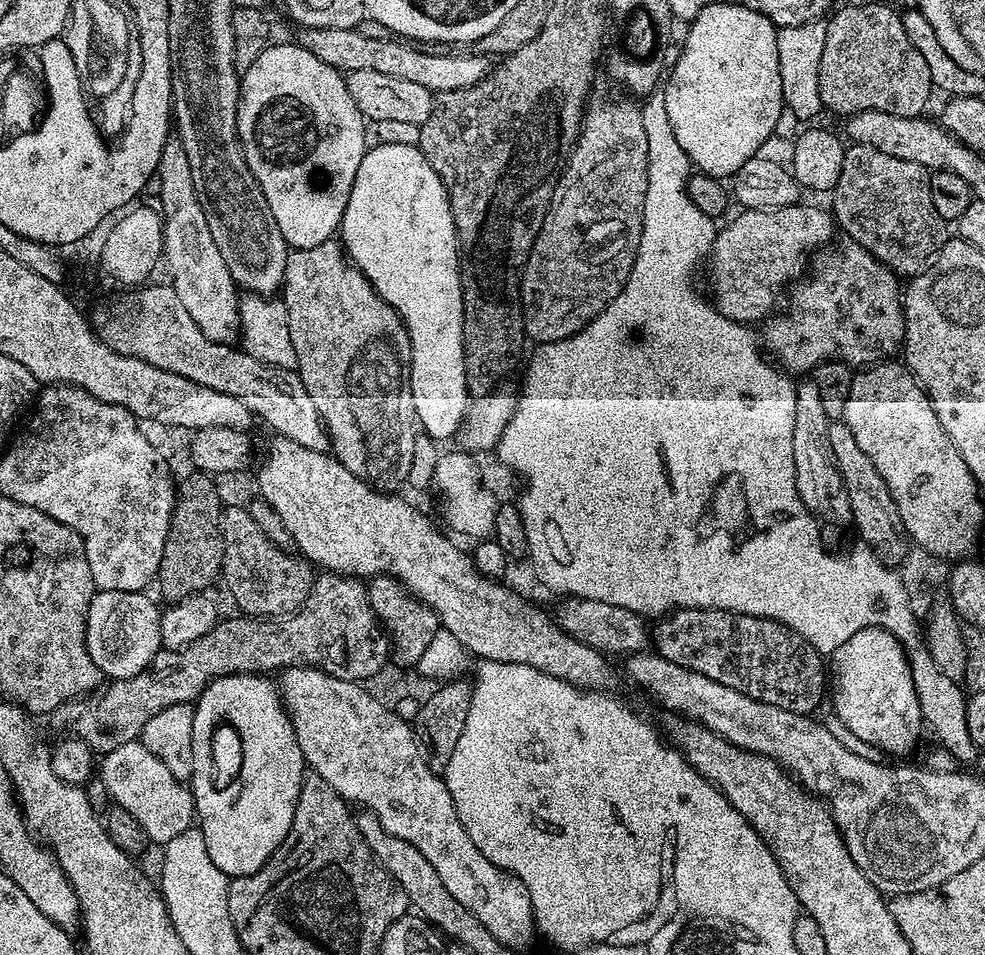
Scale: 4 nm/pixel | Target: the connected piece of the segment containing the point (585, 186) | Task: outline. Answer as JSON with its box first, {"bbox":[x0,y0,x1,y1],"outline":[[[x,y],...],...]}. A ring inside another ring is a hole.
{"bbox":[520,93,648,345],"outline":[[[591,93],[580,124],[580,137],[568,156],[542,226],[532,243],[524,271],[520,273],[520,308],[524,312],[524,335],[537,345],[553,344],[582,331],[626,286],[638,242],[642,238],[644,203],[648,189],[648,143],[645,113],[640,113],[631,95]]]}

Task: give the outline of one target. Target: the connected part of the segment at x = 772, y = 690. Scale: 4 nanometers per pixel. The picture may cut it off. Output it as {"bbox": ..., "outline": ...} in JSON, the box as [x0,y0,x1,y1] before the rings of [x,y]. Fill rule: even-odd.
{"bbox":[652,608,828,715],"outline":[[[681,608],[675,609],[674,611],[667,613],[664,617],[661,617],[655,624],[657,624],[657,626],[656,628],[654,626],[652,630],[652,644],[657,655],[666,658],[667,661],[674,662],[675,665],[685,666],[685,668],[688,670],[692,670],[695,673],[703,674],[706,676],[706,678],[711,678],[714,680],[714,682],[719,682],[724,686],[730,687],[730,689],[732,690],[738,690],[739,693],[746,694],[747,697],[754,698],[755,701],[766,702],[767,705],[779,706],[782,708],[782,710],[790,710],[791,713],[802,713],[804,715],[809,715],[810,713],[814,712],[814,709],[817,708],[823,696],[825,699],[826,691],[828,688],[828,672],[826,669],[826,664],[824,670],[824,664],[822,662],[822,660],[824,660],[823,655],[819,653],[816,648],[812,648],[811,646],[809,646],[809,644],[806,643],[806,641],[802,639],[801,636],[798,635],[796,631],[790,630],[789,627],[787,627],[782,623],[778,623],[777,620],[766,619],[764,616],[742,615],[736,612],[724,612],[718,610],[717,608]]]}

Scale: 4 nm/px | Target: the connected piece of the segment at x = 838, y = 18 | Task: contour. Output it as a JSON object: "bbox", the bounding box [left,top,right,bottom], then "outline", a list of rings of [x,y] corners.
{"bbox":[818,4,934,118],"outline":[[[848,4],[827,17],[826,46],[818,66],[820,102],[827,111],[841,112],[844,118],[866,110],[920,116],[934,95],[922,54],[910,46],[901,13],[888,4]]]}

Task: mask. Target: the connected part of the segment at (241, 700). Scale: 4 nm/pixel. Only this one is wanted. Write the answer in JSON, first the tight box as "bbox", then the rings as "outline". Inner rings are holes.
{"bbox":[190,672,306,878],"outline":[[[244,672],[241,676],[219,676],[204,687],[202,694],[194,702],[194,750],[198,750],[198,722],[206,720],[206,716],[212,714],[228,714],[230,730],[240,742],[238,770],[234,776],[228,776],[226,784],[218,786],[216,774],[214,782],[210,782],[210,766],[206,762],[198,762],[198,756],[194,756],[194,770],[190,781],[192,800],[196,803],[196,820],[204,835],[206,850],[210,850],[214,866],[218,866],[218,870],[222,870],[222,874],[230,878],[254,874],[272,857],[274,850],[278,850],[294,822],[298,794],[306,775],[304,755],[298,746],[292,720],[284,711],[284,701],[280,698],[277,685],[268,680],[271,679],[267,675],[251,672]]]}

